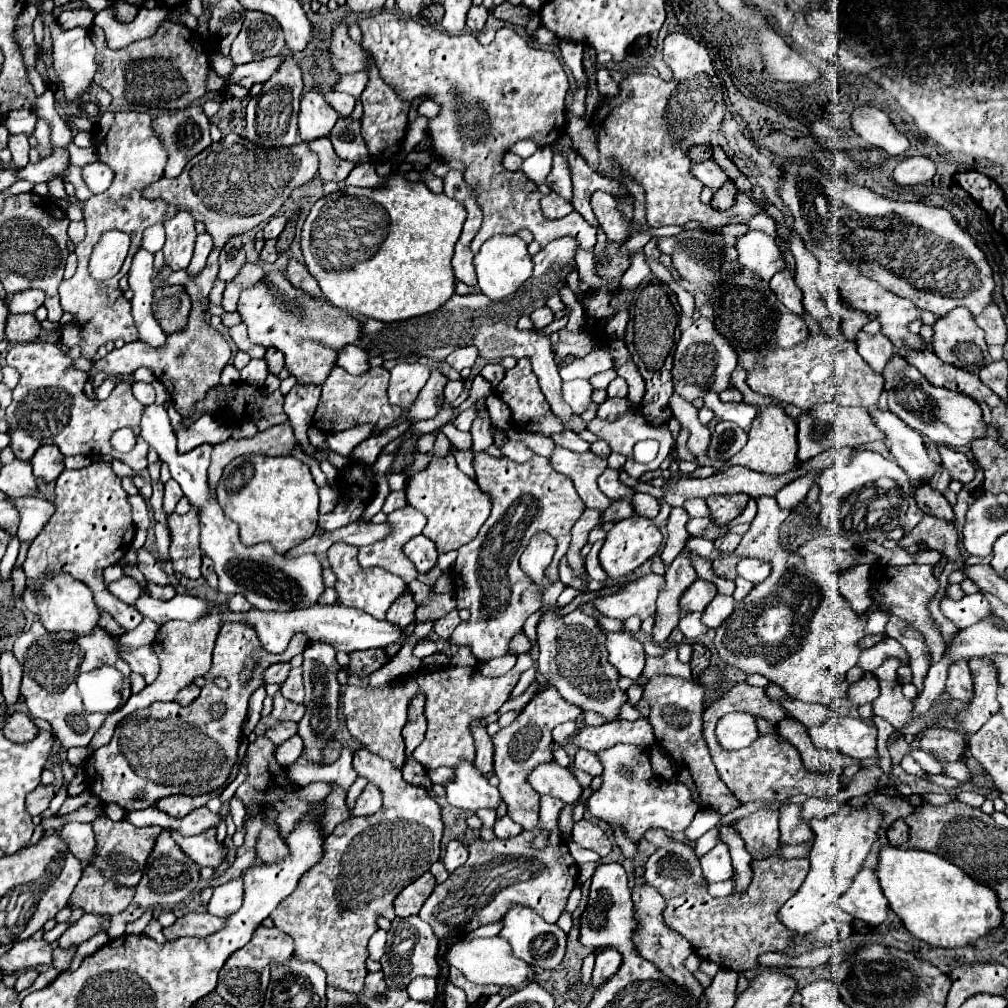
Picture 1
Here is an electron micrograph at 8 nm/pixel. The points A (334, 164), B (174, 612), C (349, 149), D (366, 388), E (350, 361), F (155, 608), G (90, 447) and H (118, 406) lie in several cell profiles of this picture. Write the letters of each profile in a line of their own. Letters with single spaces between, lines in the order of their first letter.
A
B F
C
D
E
G H

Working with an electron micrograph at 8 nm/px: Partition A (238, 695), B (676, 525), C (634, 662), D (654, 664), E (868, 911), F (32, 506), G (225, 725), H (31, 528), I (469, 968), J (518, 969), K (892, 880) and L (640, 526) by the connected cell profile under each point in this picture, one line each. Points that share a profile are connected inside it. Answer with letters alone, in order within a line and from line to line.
A G
B
C
D
E
F H
I J
K
L

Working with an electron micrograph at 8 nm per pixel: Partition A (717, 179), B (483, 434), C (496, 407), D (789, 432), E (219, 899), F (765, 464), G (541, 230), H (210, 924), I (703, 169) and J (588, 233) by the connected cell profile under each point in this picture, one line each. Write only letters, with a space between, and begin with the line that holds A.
A I
B
C
D F
E
G J
H

